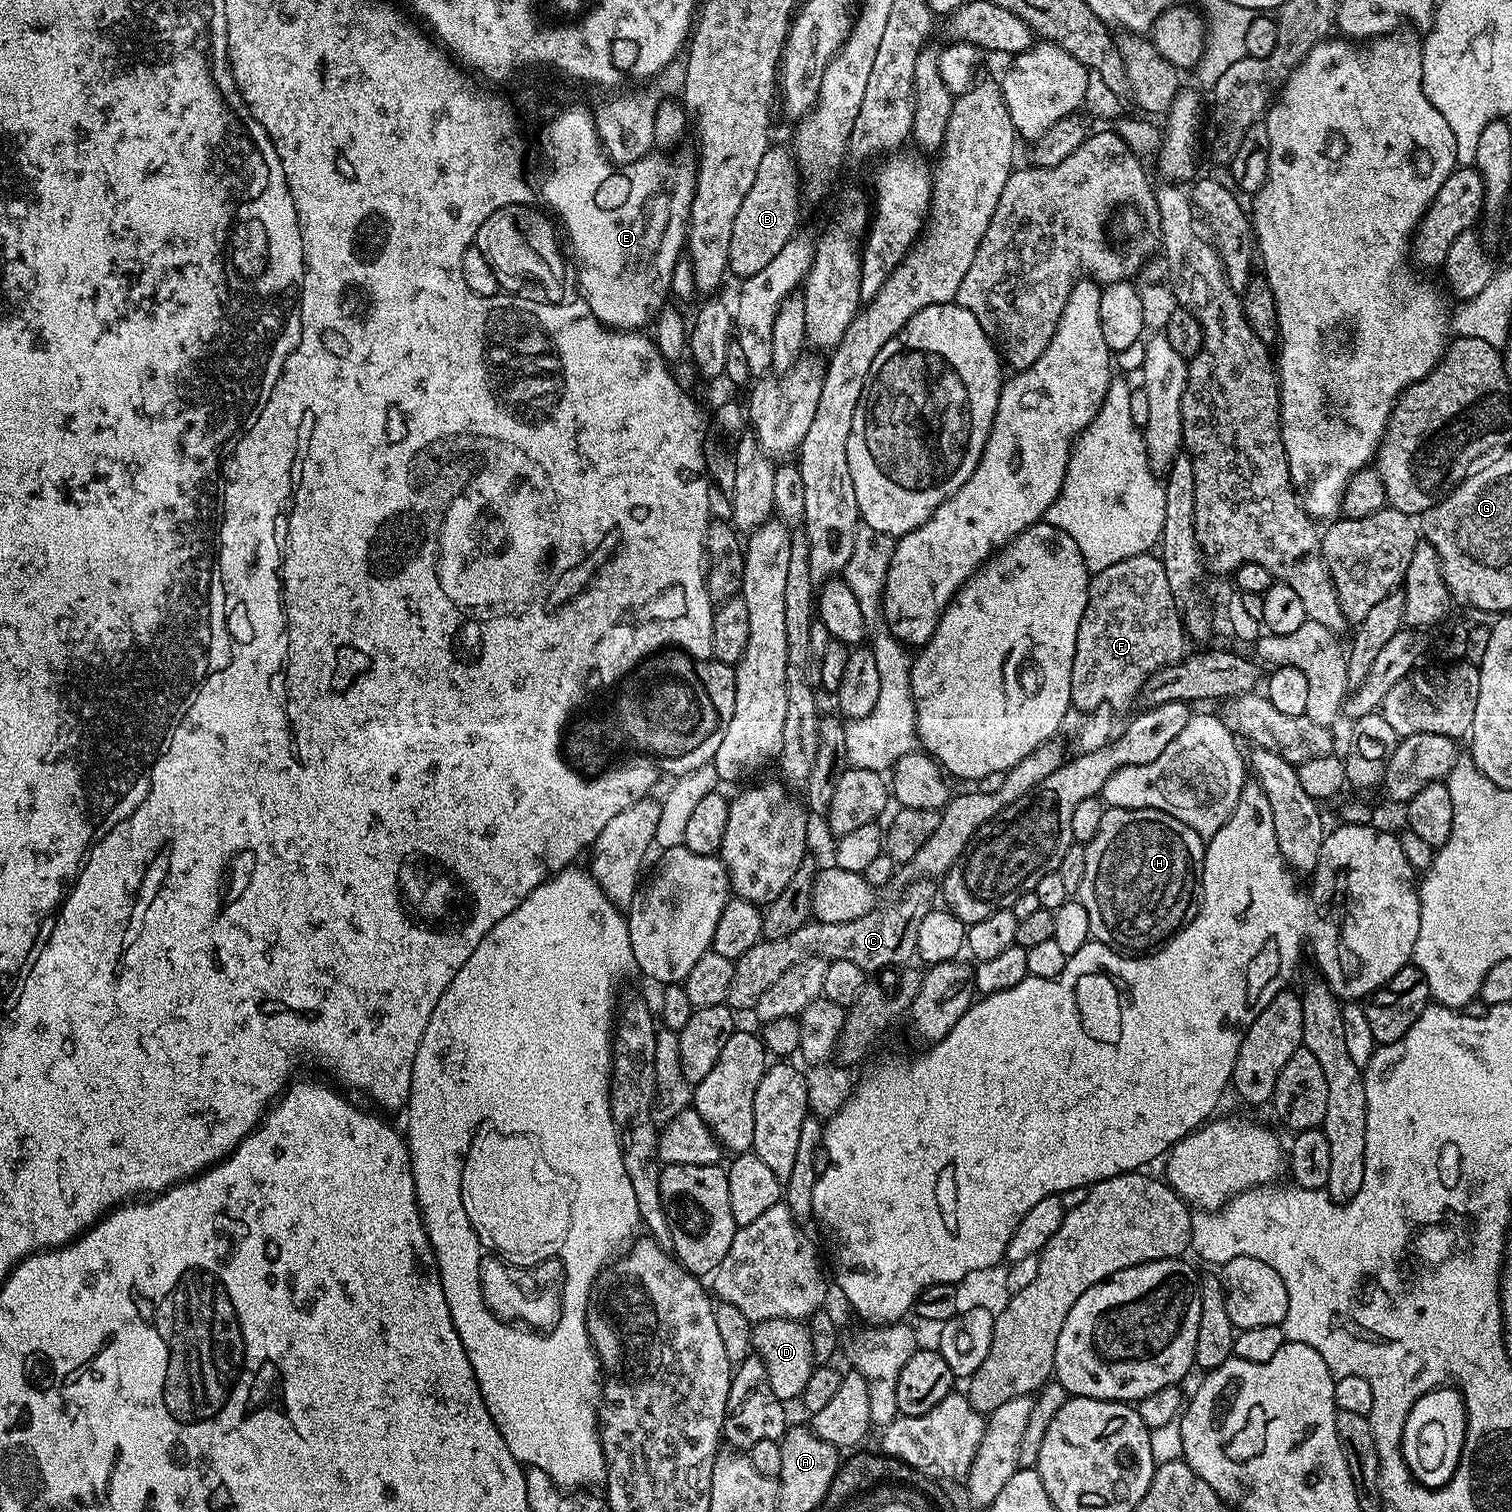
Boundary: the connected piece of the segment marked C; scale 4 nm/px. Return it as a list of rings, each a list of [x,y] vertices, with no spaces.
[[[921,878],[907,885],[905,892],[908,893],[901,900],[896,900],[893,904],[886,905],[885,908],[877,906],[862,918],[851,920],[845,924],[809,922],[802,926],[802,930],[794,930],[794,934],[790,934],[788,940],[766,940],[762,938],[754,946],[750,946],[750,950],[746,950],[746,954],[738,957],[732,965],[732,981],[726,1001],[728,1007],[733,1010],[741,1010],[740,1008],[755,1009],[758,998],[762,998],[762,994],[766,994],[766,990],[770,990],[770,986],[774,986],[774,982],[778,982],[778,978],[782,978],[782,974],[786,970],[790,970],[790,966],[809,954],[819,954],[828,960],[852,960],[854,966],[858,966],[865,974],[872,974],[879,968],[888,968],[891,964],[901,963],[900,965],[903,965],[908,962],[903,962],[903,960],[913,959],[916,956],[918,926],[922,923],[922,918],[926,918],[926,914],[930,914],[932,909],[937,907],[938,884],[935,879]]]

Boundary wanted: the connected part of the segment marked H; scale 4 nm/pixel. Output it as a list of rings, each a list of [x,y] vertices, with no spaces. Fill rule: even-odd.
[[[1134,808],[1119,815],[1105,814],[1098,834],[1086,847],[1089,857],[1096,859],[1097,856],[1104,863],[1090,862],[1086,866],[1078,893],[1080,904],[1086,906],[1086,914],[1090,914],[1093,941],[1120,950],[1152,950],[1163,945],[1185,923],[1194,904],[1200,871],[1204,868],[1205,837],[1162,810]]]

